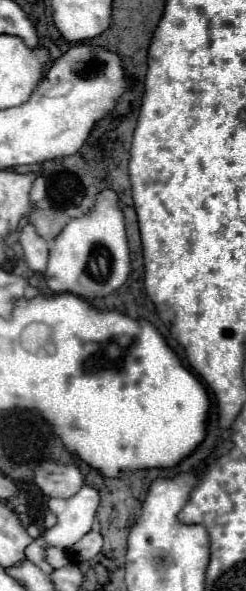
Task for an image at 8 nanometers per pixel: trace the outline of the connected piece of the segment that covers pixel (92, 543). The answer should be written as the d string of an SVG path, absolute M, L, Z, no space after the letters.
M88 532L88 536L84 536L84 540L80 540L80 544L76 544L76 548L72 548L72 556L78 562L86 562L90 558L94 558L98 552L102 550L102 536L100 532Z

